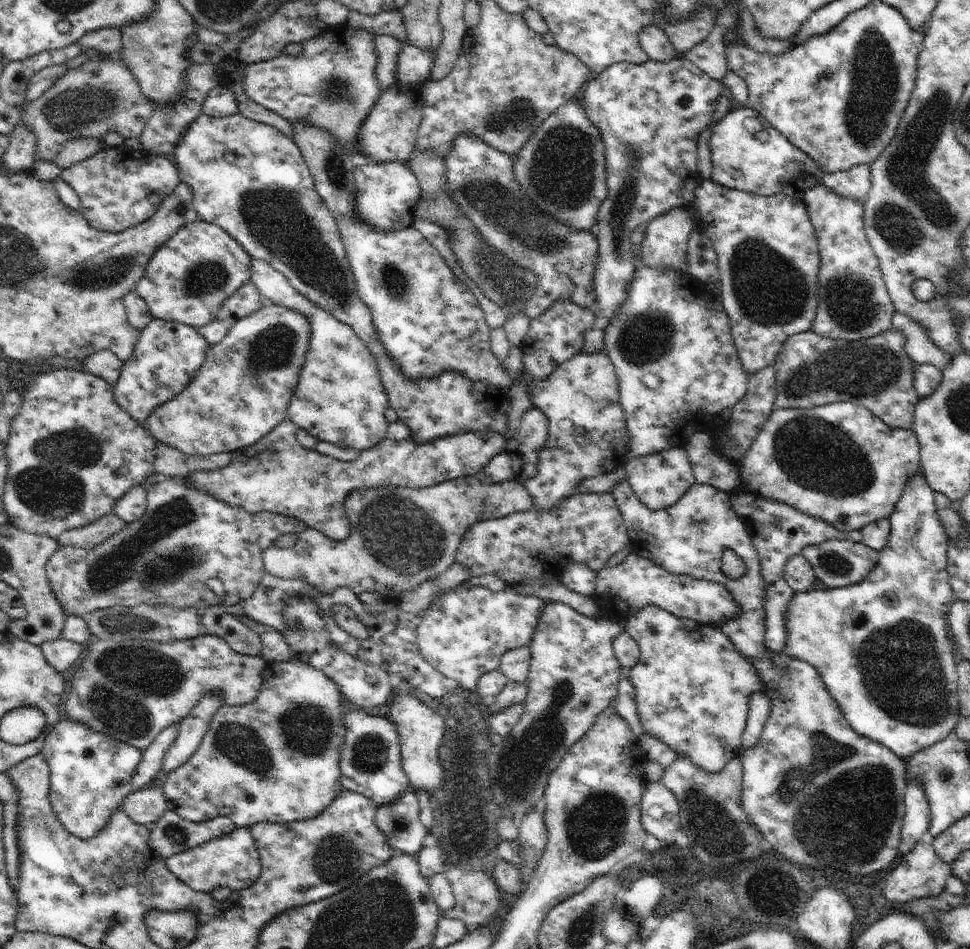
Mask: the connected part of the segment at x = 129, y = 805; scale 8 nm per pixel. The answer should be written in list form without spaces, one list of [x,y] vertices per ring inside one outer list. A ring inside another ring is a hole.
[[[163,788],[131,791],[121,804],[124,812],[139,825],[154,825],[171,805],[163,795]]]

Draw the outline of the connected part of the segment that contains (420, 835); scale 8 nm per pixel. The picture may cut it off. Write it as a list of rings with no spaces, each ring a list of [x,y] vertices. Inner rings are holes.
[[[408,790],[398,800],[377,807],[375,824],[387,838],[387,843],[400,852],[415,855],[428,833],[418,814],[418,797]]]

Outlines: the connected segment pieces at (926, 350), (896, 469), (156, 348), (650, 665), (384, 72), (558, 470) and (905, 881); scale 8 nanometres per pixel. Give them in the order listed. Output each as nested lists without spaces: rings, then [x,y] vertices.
[[[898,311],[894,312],[891,328],[901,332],[902,336],[905,337],[904,352],[916,364],[932,364],[942,369],[952,362],[953,355],[946,354],[944,350],[940,350],[924,334],[922,326],[918,322],[914,322],[906,314]]]
[[[832,403],[811,409],[773,410],[738,467],[746,488],[758,492],[764,500],[786,502],[803,515],[823,518],[837,531],[847,533],[860,531],[863,526],[892,514],[905,482],[920,469],[919,452],[919,442],[912,430],[890,428],[867,408]]]
[[[152,319],[141,330],[138,342],[122,367],[113,393],[118,406],[145,424],[148,415],[161,404],[182,392],[206,360],[208,340],[197,329],[178,321]]]
[[[655,605],[643,608],[636,614],[623,619],[623,621],[625,630],[639,644],[640,649],[639,661],[630,668],[622,668],[621,674],[626,676],[635,688],[635,703],[637,704],[637,713],[643,732],[649,737],[667,744],[677,755],[683,755],[703,771],[709,773],[721,771],[732,758],[739,756],[739,752],[741,751],[741,738],[749,715],[751,696],[754,693],[765,692],[765,684],[758,676],[759,672],[756,670],[754,663],[748,657],[745,657],[734,646],[734,643],[725,634],[722,634],[722,631],[718,627],[702,624],[692,619],[678,618]]]
[[[388,35],[375,36],[375,53],[378,57],[375,75],[383,89],[395,82],[397,54],[404,45],[406,43]]]
[[[580,350],[570,360],[542,380],[532,379],[527,386],[531,403],[540,409],[548,419],[549,433],[538,461],[537,475],[522,486],[533,496],[533,506],[537,509],[551,509],[560,499],[576,494],[575,486],[582,480],[616,472],[626,463],[626,453],[630,442],[625,412],[621,405],[619,382],[607,350],[587,355]]]
[[[918,842],[912,852],[904,857],[902,863],[892,872],[881,877],[880,886],[884,897],[892,902],[910,902],[920,898],[932,898],[944,891],[946,880],[952,876],[952,864],[944,862],[932,845]]]

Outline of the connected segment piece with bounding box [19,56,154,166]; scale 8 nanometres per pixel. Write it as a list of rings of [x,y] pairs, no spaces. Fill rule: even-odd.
[[[116,56],[101,61],[86,61],[77,68],[68,70],[62,78],[59,78],[46,92],[43,92],[42,96],[24,104],[19,122],[34,133],[36,166],[36,163],[56,164],[56,157],[60,154],[65,142],[76,137],[100,139],[112,130],[116,131],[124,140],[138,139],[153,115],[153,110],[154,103],[145,100],[138,81],[133,77],[130,69],[127,69],[126,65]]]

